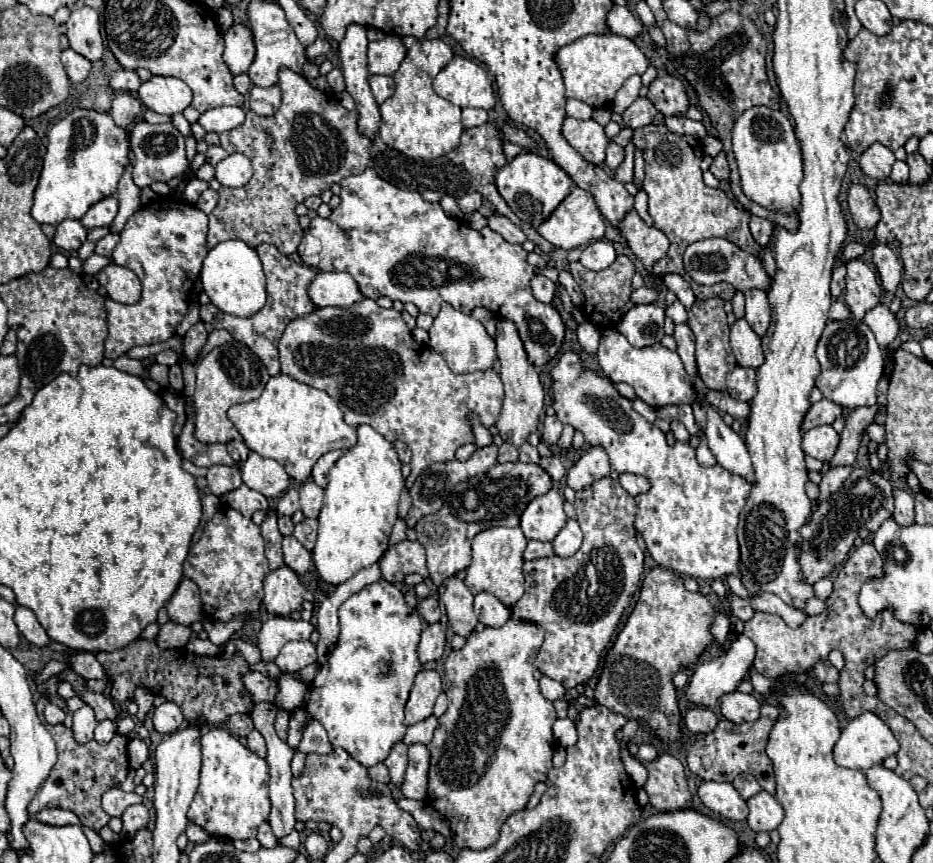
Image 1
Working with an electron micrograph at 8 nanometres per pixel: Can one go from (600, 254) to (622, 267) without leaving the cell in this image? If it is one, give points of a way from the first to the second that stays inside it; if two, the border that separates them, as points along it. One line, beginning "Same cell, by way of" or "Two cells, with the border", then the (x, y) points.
Two cells, with the border (579, 261), (590, 271), (600, 272), (611, 266), (618, 256)

